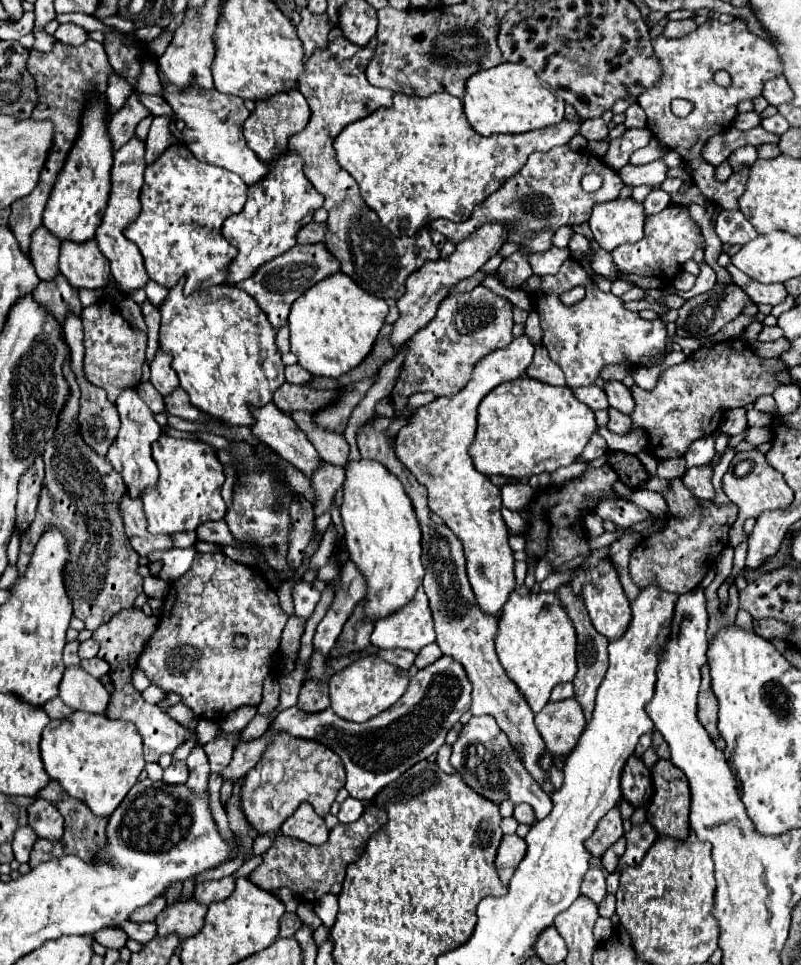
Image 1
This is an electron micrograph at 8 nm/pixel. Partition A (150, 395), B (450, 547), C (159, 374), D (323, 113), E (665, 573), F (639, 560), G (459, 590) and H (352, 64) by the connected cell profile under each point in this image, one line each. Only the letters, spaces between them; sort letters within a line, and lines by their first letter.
A
B G
C
D H
E F

